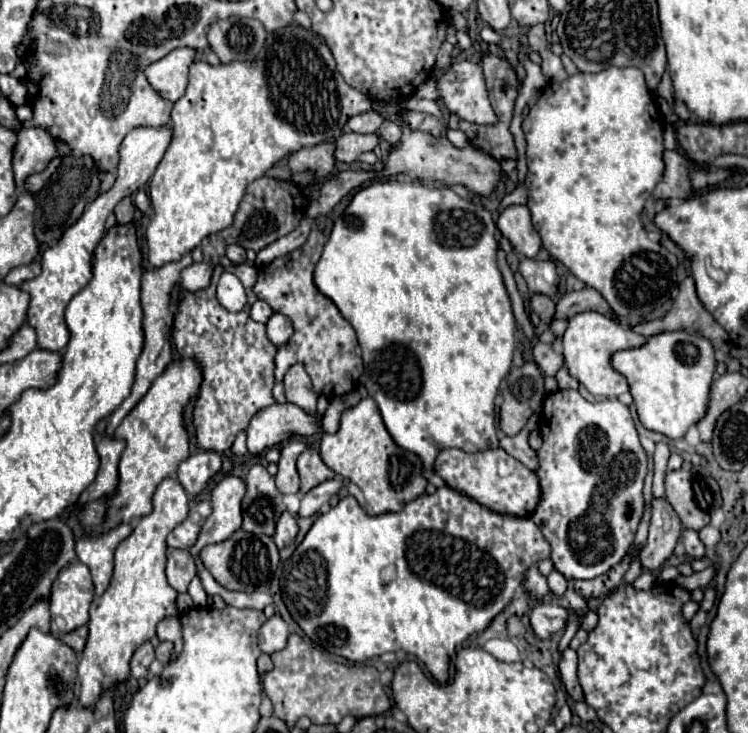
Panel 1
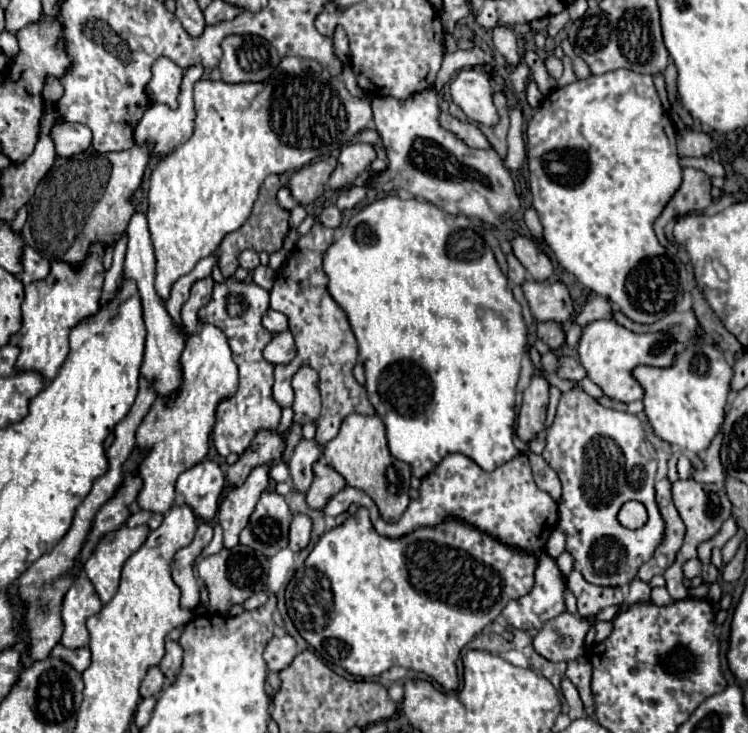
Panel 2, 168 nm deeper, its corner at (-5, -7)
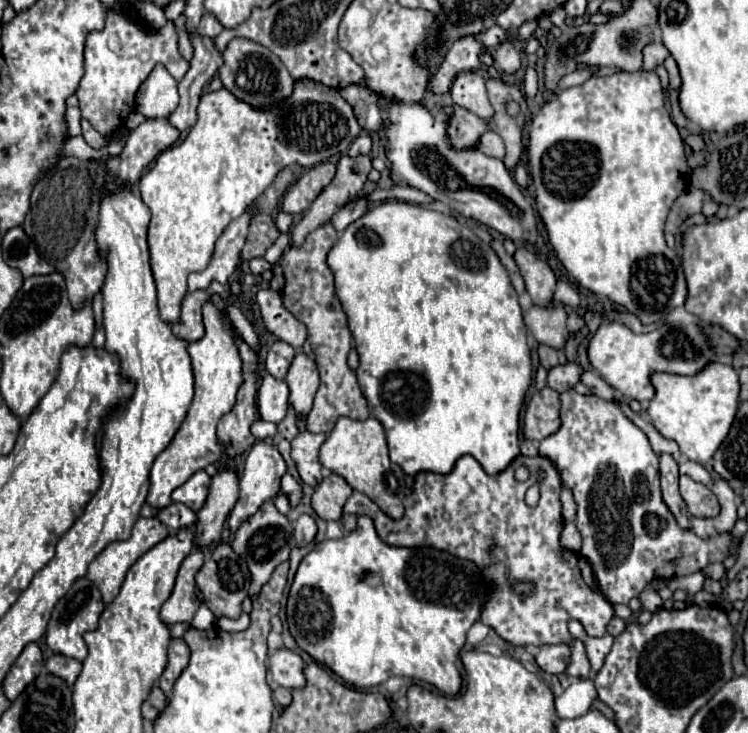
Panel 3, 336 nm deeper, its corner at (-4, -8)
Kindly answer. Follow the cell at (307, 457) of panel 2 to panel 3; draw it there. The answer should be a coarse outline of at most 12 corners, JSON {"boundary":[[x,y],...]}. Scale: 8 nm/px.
{"boundary":[[303,431],[291,441],[291,457],[303,483],[323,479],[319,449],[325,435]]}

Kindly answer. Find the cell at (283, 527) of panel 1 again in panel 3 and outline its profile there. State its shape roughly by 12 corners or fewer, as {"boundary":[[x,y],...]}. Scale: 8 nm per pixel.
{"boundary":[[301,515],[295,523],[295,543],[305,547],[315,539],[313,517]]}

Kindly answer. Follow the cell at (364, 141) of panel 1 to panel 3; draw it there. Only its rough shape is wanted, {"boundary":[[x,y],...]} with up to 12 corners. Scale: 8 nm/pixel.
{"boundary":[[343,155],[333,181],[291,233],[301,245],[357,197],[371,171],[369,155]]}

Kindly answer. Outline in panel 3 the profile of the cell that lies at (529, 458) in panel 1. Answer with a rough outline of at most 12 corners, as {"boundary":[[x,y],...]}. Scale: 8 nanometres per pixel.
{"boundary":[[567,487],[561,489],[563,519],[575,521],[575,499]]}

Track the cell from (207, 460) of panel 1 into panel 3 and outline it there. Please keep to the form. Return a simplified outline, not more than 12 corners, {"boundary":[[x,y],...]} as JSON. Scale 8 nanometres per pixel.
{"boundary":[[197,471],[171,497],[197,513],[211,477]]}

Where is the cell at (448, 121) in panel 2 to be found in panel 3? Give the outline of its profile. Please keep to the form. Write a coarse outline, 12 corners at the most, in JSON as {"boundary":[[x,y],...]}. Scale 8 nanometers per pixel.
{"boundary":[[493,131],[481,135],[477,149],[503,159],[503,139]]}

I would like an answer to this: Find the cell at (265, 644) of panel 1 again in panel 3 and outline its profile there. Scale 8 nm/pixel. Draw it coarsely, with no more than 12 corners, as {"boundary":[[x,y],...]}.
{"boundary":[[291,649],[269,657],[273,679],[285,689],[305,685],[303,659]]}

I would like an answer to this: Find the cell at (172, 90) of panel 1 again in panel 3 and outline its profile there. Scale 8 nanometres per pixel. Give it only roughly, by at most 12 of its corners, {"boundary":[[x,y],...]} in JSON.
{"boundary":[[155,65],[135,109],[163,119],[177,109],[177,81]]}

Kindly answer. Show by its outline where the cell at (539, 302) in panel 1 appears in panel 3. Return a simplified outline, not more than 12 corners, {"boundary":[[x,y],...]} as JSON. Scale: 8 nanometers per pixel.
{"boundary":[[539,345],[541,365],[549,371],[567,363],[561,349]]}

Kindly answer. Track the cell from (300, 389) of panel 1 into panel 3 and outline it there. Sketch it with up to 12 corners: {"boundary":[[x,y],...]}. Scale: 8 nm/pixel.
{"boundary":[[297,353],[285,381],[305,421],[319,389],[313,359]]}

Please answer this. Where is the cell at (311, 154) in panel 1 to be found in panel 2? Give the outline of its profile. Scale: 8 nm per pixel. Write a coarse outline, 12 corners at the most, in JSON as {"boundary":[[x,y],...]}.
{"boundary":[[328,162],[308,164],[288,182],[302,206],[322,196],[332,170]]}

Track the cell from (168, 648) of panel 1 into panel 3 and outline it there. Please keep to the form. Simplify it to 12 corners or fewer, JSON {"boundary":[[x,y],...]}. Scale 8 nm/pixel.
{"boundary":[[171,639],[169,663],[159,687],[169,697],[175,681],[189,665],[189,647]]}

